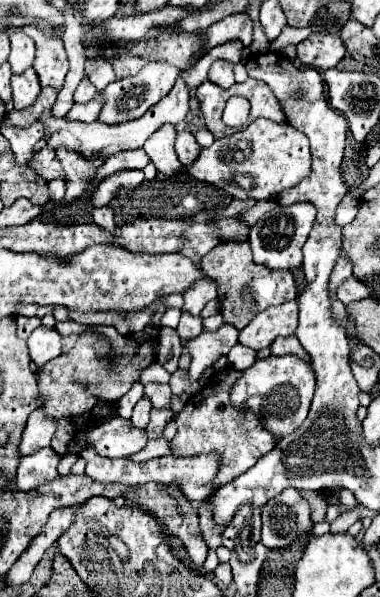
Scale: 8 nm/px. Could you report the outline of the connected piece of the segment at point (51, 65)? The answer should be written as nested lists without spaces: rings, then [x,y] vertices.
[[[23,26],[21,30],[29,34],[37,44],[37,58],[33,68],[41,80],[41,86],[53,86],[59,90],[69,70],[69,62],[63,50],[63,40],[47,38],[33,26]]]

